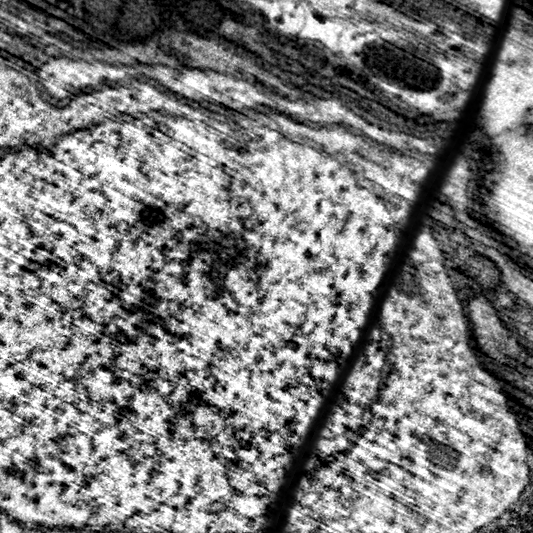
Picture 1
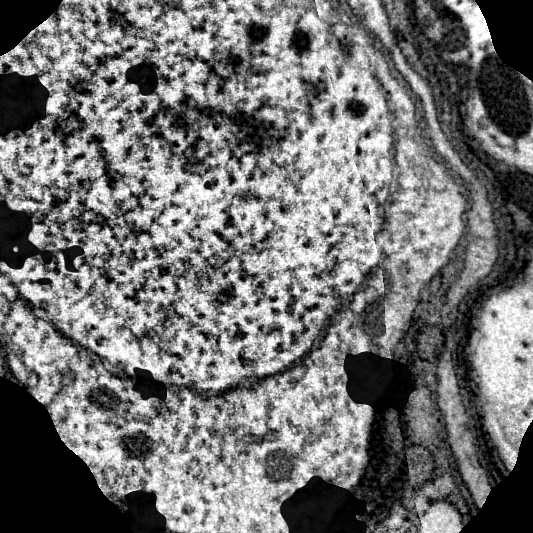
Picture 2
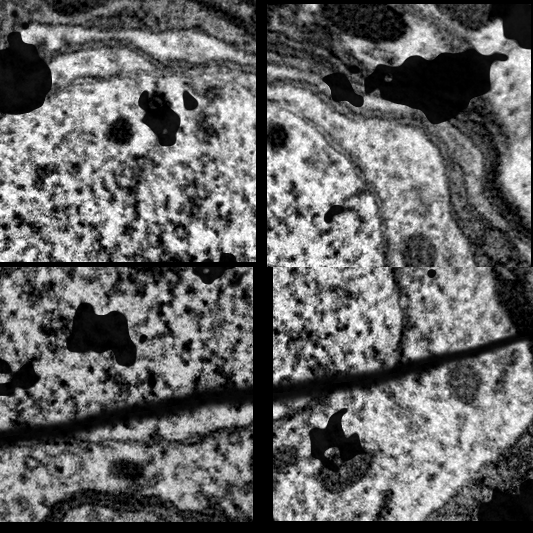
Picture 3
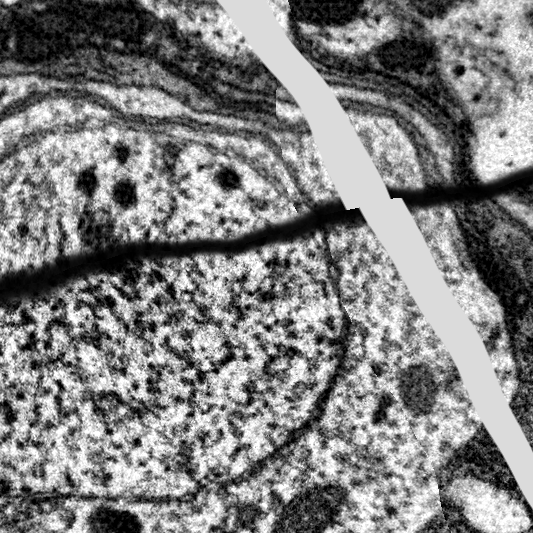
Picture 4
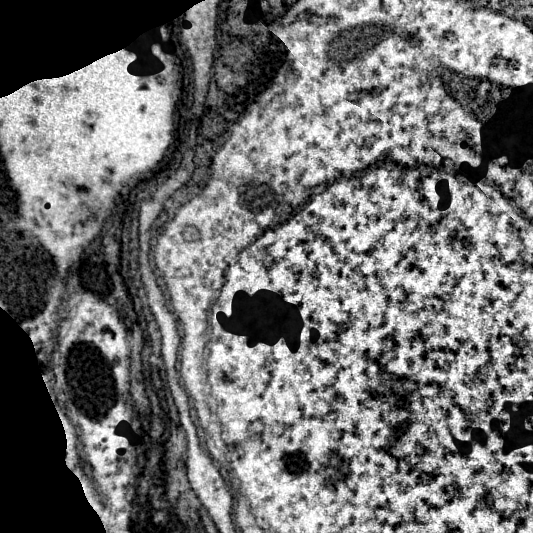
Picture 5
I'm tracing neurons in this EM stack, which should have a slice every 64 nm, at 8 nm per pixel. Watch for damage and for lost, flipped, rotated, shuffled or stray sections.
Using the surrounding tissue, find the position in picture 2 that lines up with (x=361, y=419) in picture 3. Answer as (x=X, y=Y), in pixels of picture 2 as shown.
(x=180, y=427)

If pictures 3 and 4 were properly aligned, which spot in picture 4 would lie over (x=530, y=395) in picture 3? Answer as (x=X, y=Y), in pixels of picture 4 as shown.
(x=507, y=378)

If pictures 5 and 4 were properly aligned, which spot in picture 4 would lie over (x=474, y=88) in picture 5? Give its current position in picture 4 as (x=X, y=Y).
(x=331, y=505)

